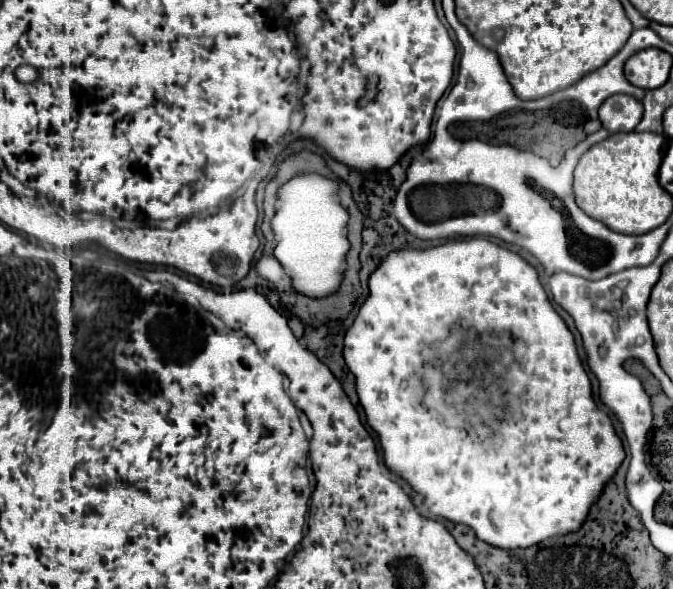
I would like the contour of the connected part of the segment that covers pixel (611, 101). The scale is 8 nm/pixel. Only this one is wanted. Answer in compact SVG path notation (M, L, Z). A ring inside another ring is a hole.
M613 94L599 108L603 128L613 132L631 132L641 122L643 104L629 94Z

